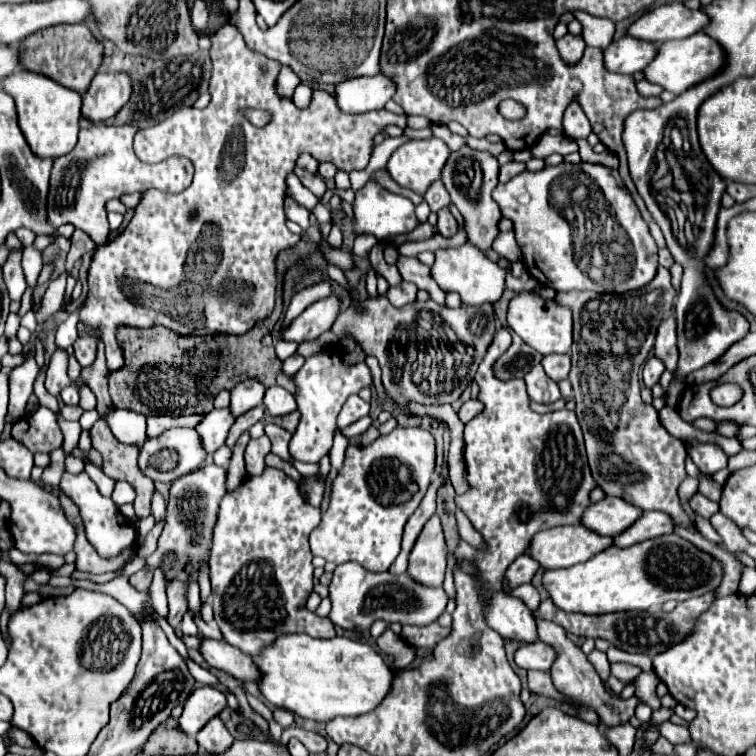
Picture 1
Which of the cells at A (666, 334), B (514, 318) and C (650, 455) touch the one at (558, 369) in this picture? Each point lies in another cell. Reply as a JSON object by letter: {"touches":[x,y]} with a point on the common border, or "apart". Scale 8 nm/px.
{"A":"apart","B":{"touches":[556,353]},"C":{"touches":[570,365]}}

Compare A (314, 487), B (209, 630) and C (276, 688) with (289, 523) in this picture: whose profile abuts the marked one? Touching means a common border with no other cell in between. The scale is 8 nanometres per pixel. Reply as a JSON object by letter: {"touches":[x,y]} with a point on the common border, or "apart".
{"A":{"touches":[305,498]},"B":{"touches":[219,627]},"C":{"touches":[294,632]}}

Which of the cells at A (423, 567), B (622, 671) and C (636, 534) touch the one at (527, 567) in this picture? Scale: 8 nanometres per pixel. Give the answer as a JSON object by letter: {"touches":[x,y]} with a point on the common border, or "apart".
{"A":"apart","B":"apart","C":"apart"}

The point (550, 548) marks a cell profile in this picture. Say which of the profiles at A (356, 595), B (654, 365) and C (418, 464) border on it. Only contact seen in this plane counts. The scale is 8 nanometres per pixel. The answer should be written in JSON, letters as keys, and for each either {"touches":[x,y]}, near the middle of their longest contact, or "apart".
{"A":"apart","B":"apart","C":"apart"}

